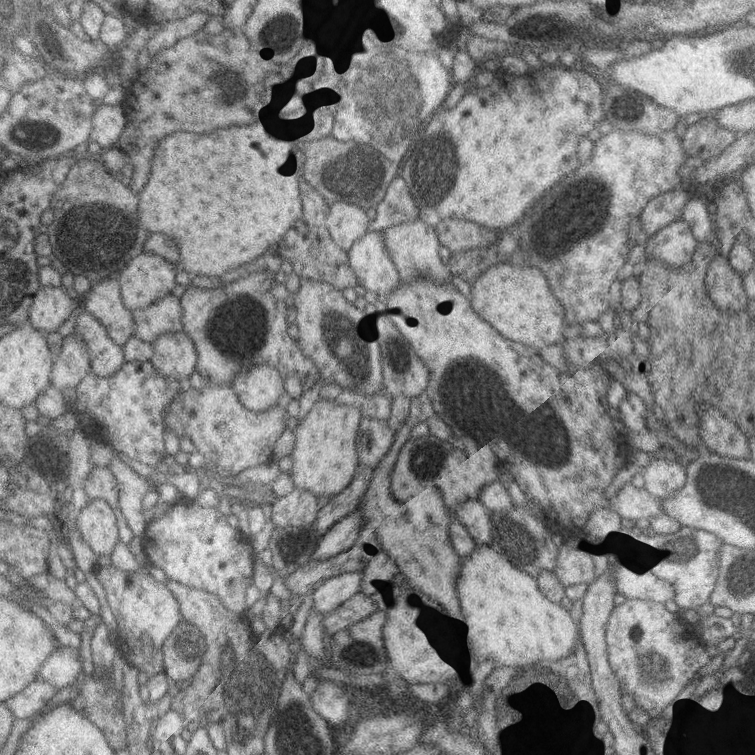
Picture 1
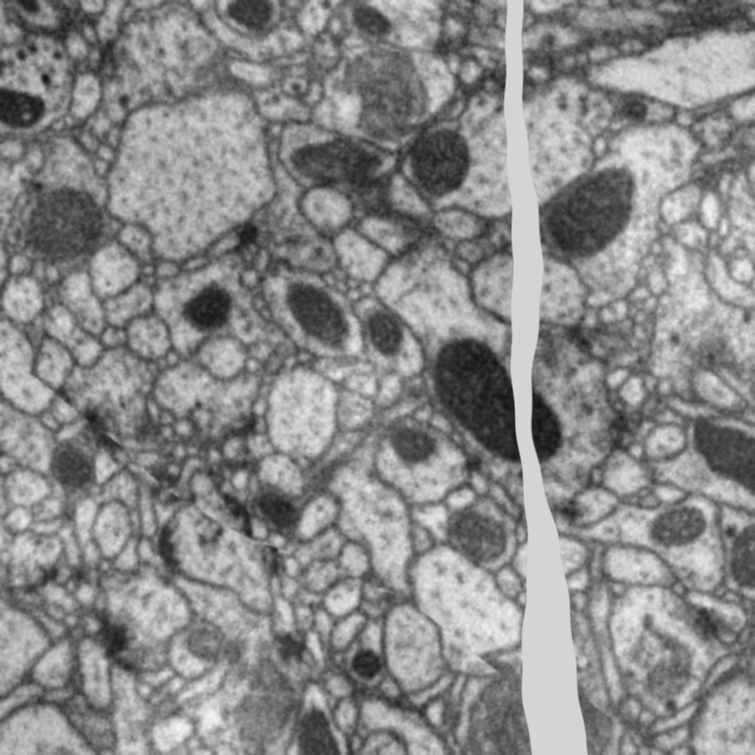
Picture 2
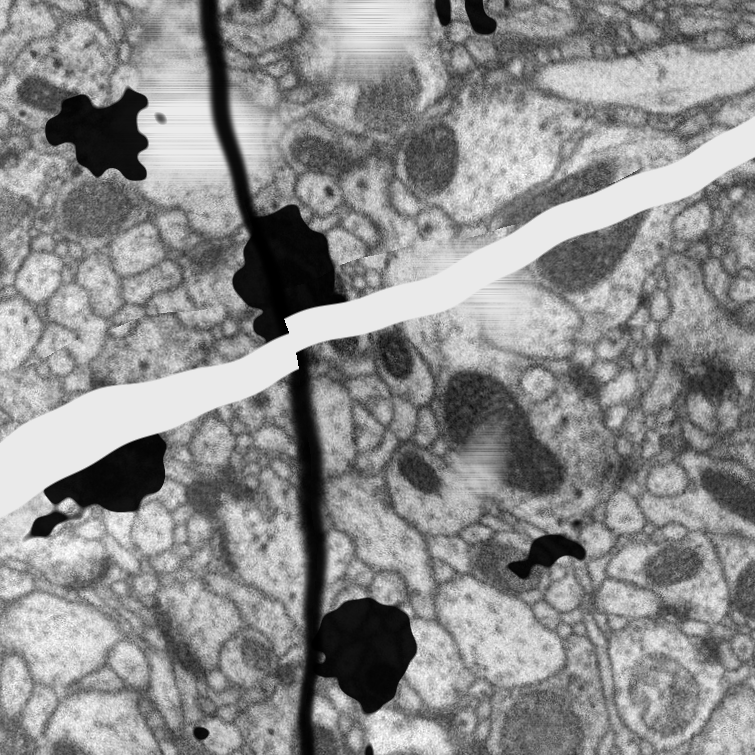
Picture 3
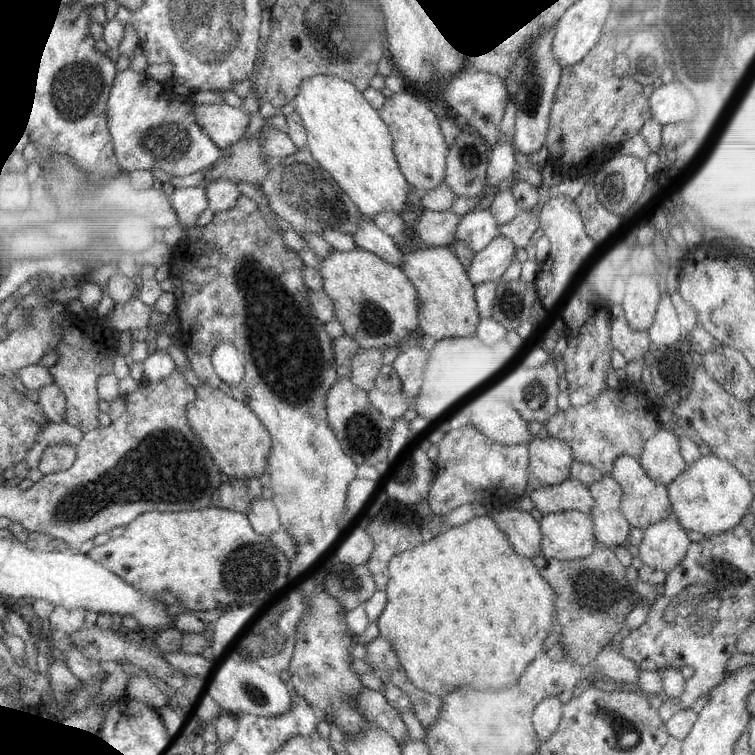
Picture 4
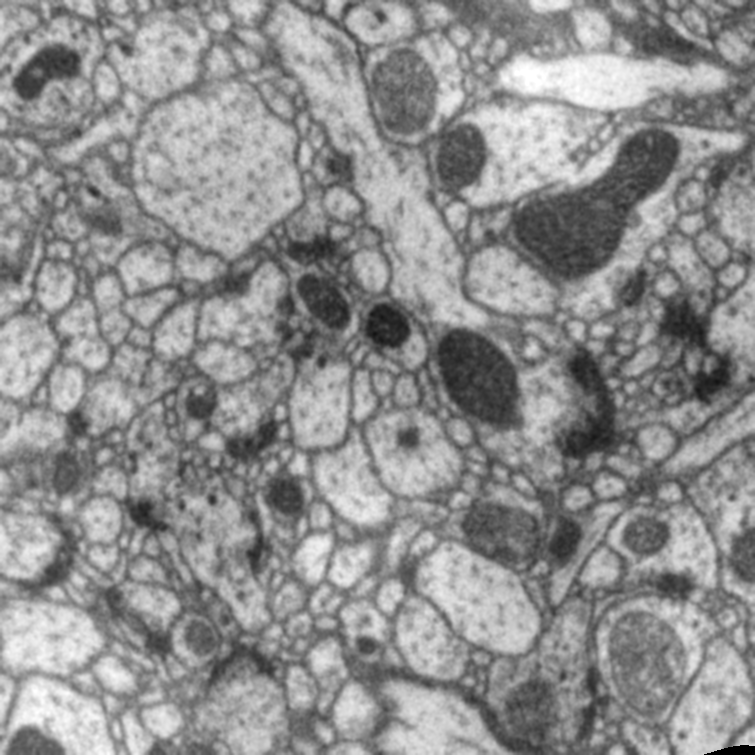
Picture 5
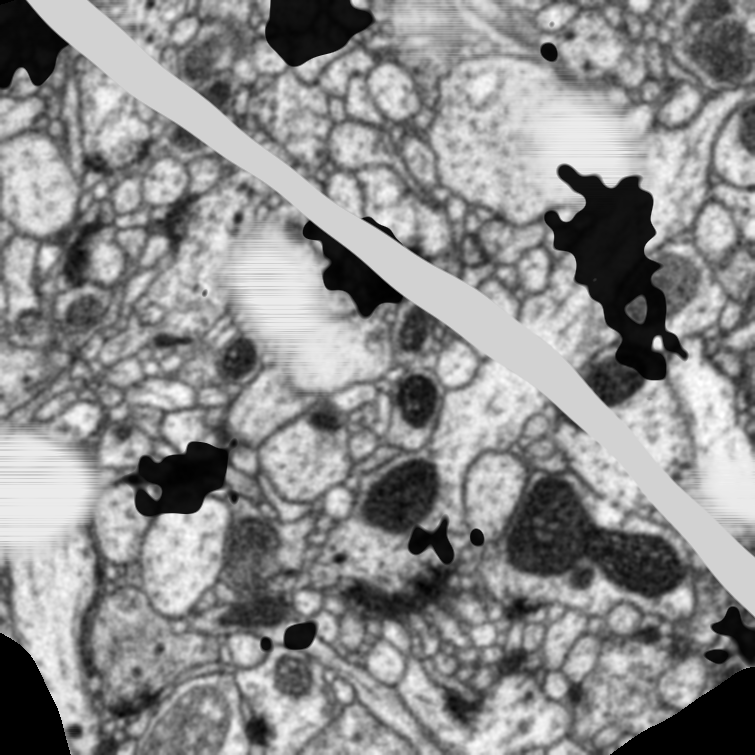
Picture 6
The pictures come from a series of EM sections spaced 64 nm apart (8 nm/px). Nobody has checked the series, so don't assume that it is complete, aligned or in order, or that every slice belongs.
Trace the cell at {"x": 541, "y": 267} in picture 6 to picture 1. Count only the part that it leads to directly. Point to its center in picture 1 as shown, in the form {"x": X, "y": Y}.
{"x": 344, "y": 224}

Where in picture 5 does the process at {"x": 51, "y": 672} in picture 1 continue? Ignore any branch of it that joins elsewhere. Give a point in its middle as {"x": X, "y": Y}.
{"x": 111, "y": 674}

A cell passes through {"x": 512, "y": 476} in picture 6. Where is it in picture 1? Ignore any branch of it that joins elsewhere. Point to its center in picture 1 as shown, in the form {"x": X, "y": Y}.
{"x": 516, "y": 302}

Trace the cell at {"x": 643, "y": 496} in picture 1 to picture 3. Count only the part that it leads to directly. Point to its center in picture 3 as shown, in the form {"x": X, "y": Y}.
{"x": 624, "y": 517}

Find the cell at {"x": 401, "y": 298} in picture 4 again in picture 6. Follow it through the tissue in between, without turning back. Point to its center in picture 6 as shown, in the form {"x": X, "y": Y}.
{"x": 308, "y": 456}

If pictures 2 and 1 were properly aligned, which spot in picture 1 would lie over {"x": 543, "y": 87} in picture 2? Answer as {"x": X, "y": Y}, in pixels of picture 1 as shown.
{"x": 523, "y": 76}

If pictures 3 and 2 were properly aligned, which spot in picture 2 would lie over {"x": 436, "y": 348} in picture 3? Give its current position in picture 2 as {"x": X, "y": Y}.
{"x": 423, "y": 315}

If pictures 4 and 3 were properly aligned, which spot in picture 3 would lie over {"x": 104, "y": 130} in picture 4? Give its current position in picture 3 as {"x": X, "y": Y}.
{"x": 726, "y": 563}

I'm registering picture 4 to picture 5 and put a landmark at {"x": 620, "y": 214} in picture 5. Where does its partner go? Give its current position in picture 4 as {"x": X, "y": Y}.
{"x": 124, "y": 466}

